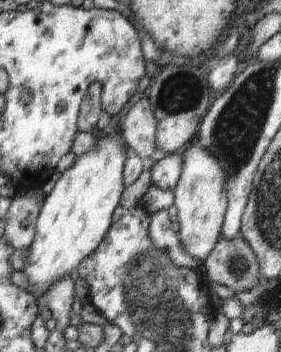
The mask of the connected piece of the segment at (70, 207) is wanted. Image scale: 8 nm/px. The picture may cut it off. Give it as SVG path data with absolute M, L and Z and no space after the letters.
M115 130L112 134L95 137L97 145L91 151L79 155L77 163L73 163L73 167L69 167L58 178L53 191L44 196L43 207L40 208L35 225L35 240L30 246L29 257L27 257L27 263L23 269L23 273L27 275L27 279L31 283L31 289L27 289L27 291L37 300L44 299L45 293L49 291L49 287L55 281L59 281L63 277L65 279L71 277L72 271L81 265L81 261L85 257L93 255L93 251L99 247L99 243L103 241L111 228L115 209L120 205L121 195L126 187L123 175L124 164L128 159L126 156L128 147L121 139L121 135L118 136L114 133Z

